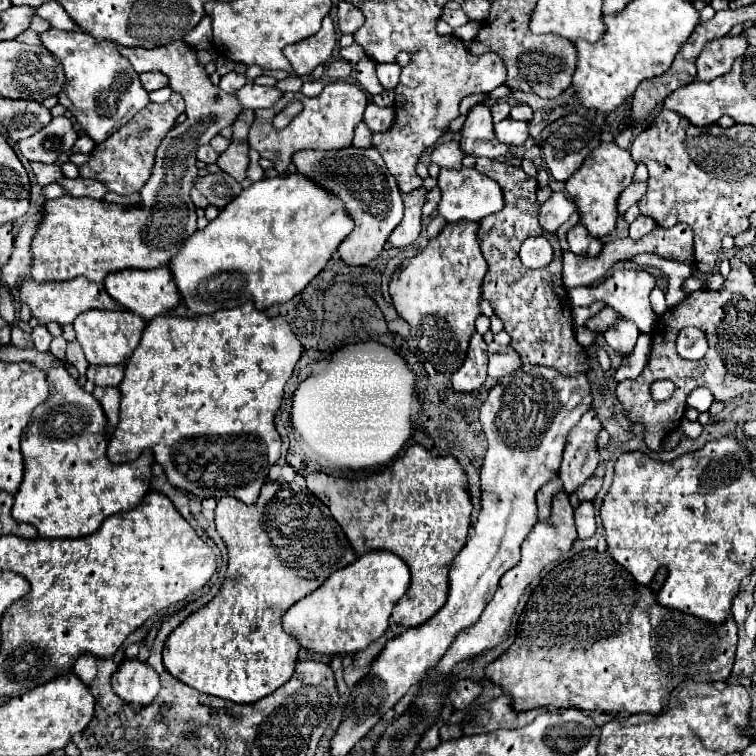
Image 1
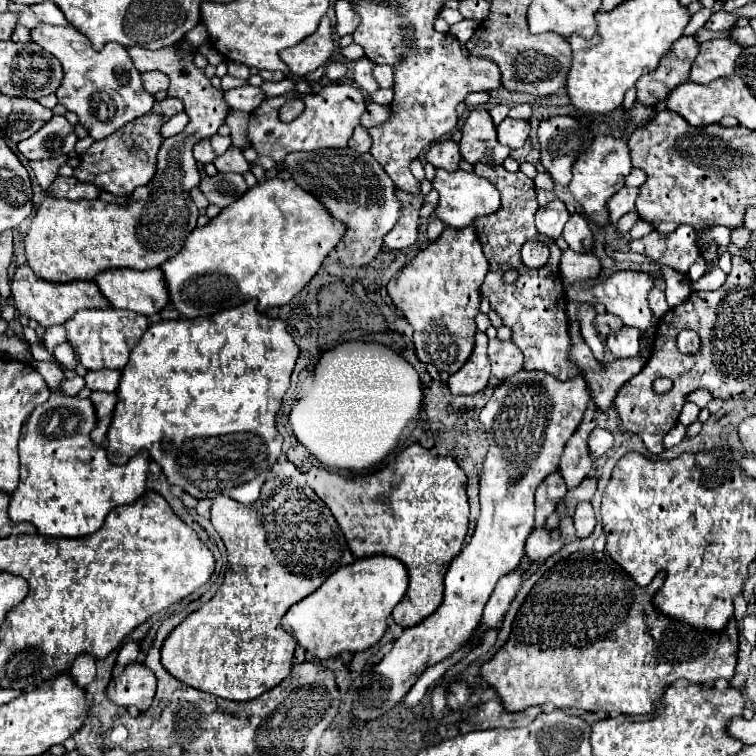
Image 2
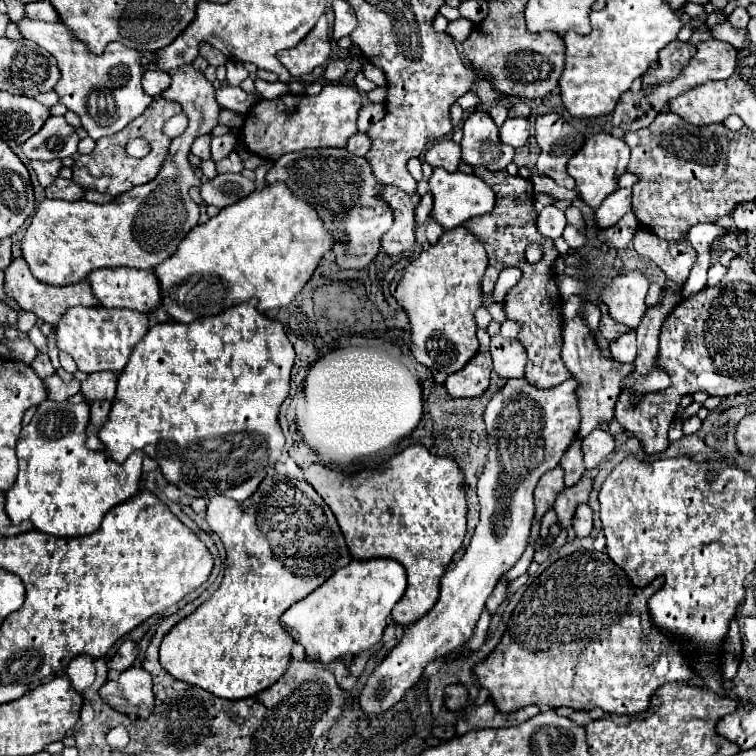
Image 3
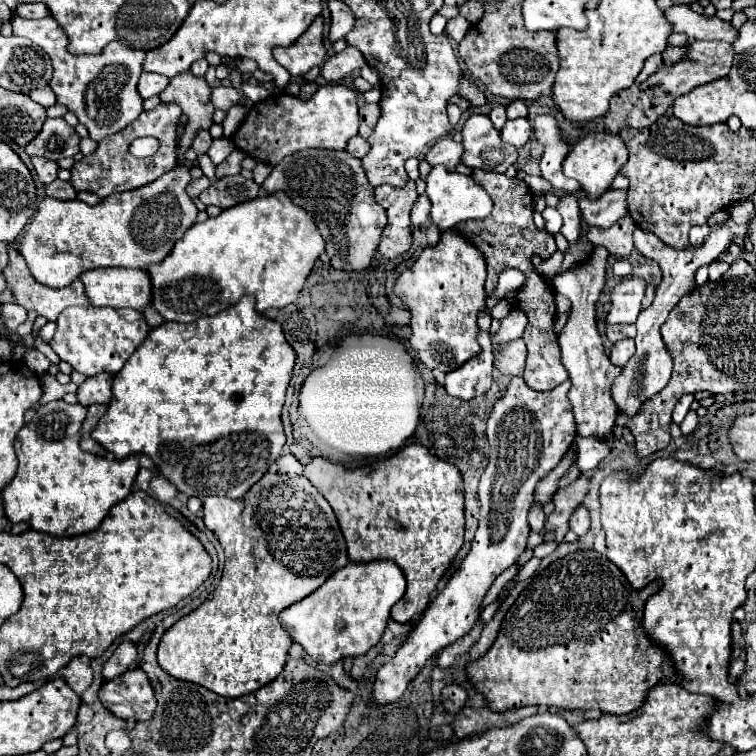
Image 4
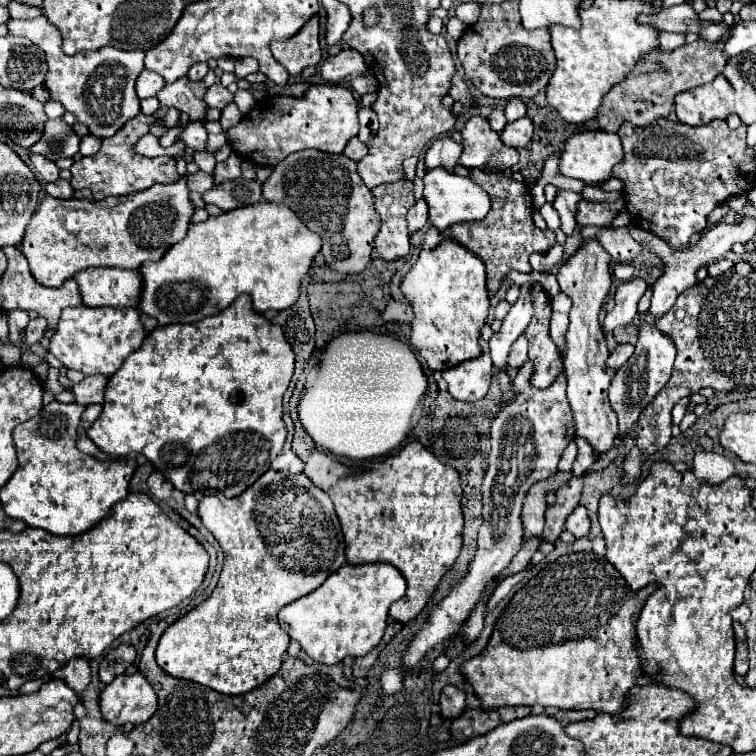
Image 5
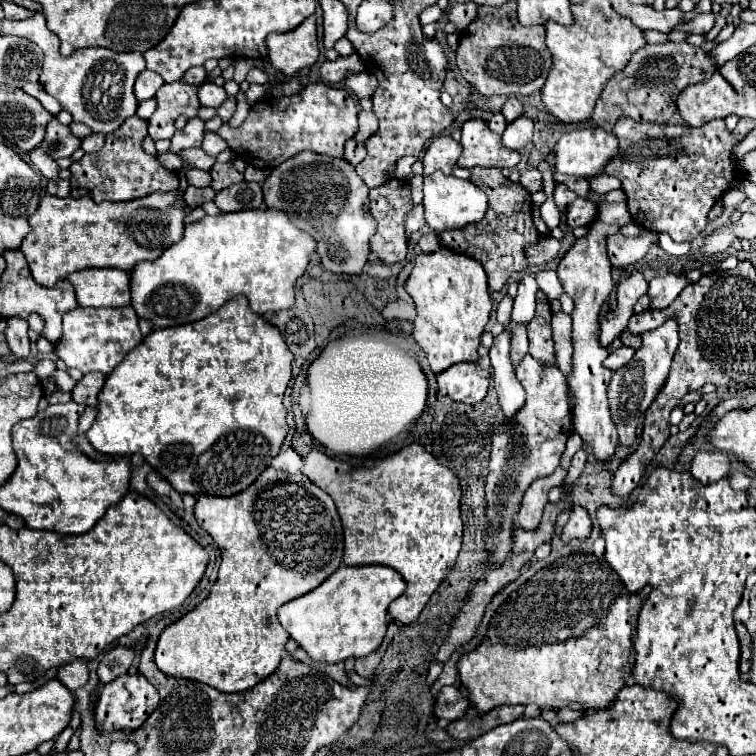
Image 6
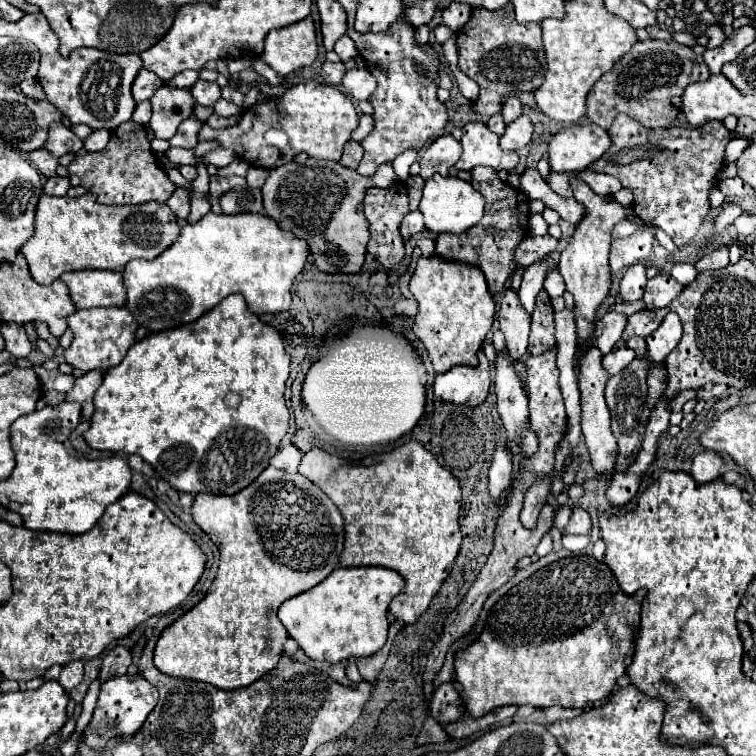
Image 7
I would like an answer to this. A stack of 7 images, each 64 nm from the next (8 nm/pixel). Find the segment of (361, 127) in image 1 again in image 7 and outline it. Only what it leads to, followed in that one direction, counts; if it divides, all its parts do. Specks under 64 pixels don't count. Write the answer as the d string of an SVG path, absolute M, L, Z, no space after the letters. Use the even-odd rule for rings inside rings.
M348 140L346 142L346 146L344 146L344 154L342 154L342 160L340 160L340 164L344 164L346 168L352 168L352 170L356 170L358 168L358 164L360 164L360 160L362 160L362 146L358 144L358 142L354 142L354 140Z

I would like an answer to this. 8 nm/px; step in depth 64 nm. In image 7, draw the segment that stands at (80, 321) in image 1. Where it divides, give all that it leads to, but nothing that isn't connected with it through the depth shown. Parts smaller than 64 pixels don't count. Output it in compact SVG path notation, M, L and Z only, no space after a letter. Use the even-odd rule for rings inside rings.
M92 308L92 310L78 310L68 316L68 326L74 332L72 344L66 348L64 356L66 362L80 370L102 370L116 366L122 362L128 348L134 344L136 322L126 308Z

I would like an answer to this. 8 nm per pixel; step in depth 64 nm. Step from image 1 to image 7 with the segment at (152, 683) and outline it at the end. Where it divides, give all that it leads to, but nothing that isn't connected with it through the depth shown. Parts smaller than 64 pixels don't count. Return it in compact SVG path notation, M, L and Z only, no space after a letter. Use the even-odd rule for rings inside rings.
M124 674L124 676L116 676L112 680L106 680L106 682L102 682L92 720L82 732L82 740L90 748L104 752L110 738L134 736L140 730L140 726L144 724L144 720L148 718L148 714L154 710L156 704L158 704L158 690L150 682L146 682L140 674L136 674L136 676Z

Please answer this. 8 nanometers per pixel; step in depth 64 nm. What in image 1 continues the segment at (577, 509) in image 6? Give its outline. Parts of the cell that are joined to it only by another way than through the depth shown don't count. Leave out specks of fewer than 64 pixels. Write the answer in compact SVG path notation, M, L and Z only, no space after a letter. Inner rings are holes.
M584 502L574 510L576 516L576 530L578 538L590 538L596 532L596 520L594 520L594 508L592 502Z

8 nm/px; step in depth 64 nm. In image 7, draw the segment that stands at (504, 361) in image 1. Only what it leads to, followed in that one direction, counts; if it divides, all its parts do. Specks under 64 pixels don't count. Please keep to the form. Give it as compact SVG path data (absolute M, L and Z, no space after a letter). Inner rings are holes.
M508 288L504 292L498 322L500 330L506 336L506 346L510 356L518 360L528 348L528 334L530 334L530 314L526 314L524 308L520 308L518 290Z

